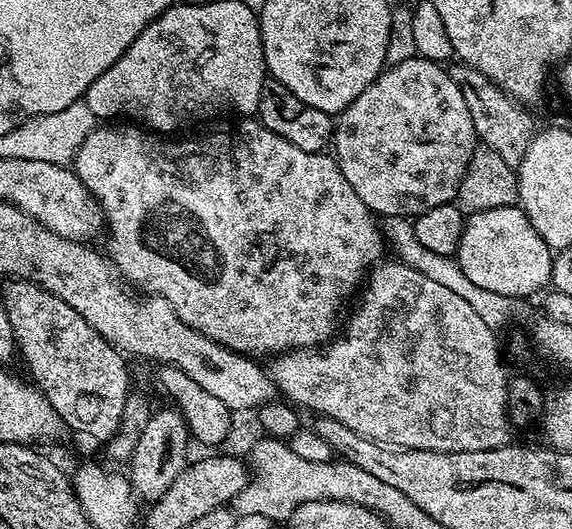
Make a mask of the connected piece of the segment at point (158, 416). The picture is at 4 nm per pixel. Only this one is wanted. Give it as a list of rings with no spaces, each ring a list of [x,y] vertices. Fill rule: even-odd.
[[[170,408],[149,414],[135,444],[133,457],[127,463],[127,477],[133,485],[133,493],[142,503],[155,503],[167,492],[187,465],[190,445],[189,425],[180,410]]]

